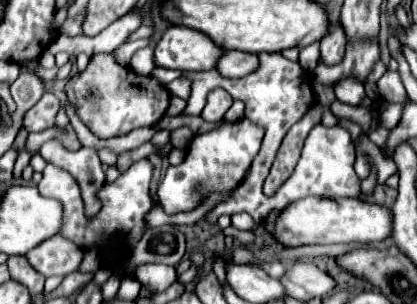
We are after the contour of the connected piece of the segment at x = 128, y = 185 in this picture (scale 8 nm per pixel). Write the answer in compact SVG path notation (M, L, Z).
M140 160L132 166L132 170L128 170L128 174L122 174L112 184L104 184L96 192L102 208L92 218L88 218L84 212L84 200L82 200L80 184L70 172L48 164L44 168L42 176L44 178L38 184L40 194L44 194L48 198L56 198L64 204L64 230L60 230L60 234L64 238L72 240L82 250L90 250L90 246L98 246L100 264L104 268L116 270L118 266L122 266L148 228L146 216L154 208L154 198L150 194L150 182L154 176L154 166L148 160Z

